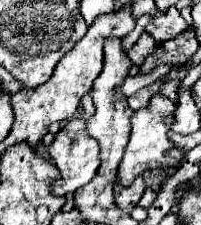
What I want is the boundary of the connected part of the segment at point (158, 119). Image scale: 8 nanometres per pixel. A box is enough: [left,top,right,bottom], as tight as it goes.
[115,95,183,187]

